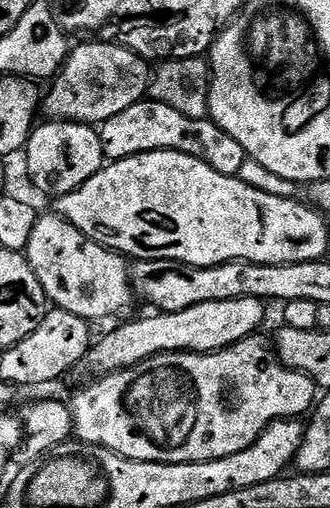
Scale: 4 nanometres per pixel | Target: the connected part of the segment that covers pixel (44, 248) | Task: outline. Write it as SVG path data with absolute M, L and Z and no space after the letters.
M54 212L36 217L35 227L25 251L27 263L33 268L48 303L54 309L73 312L89 324L102 318L115 318L133 303L131 276L124 255L107 250L89 240Z

